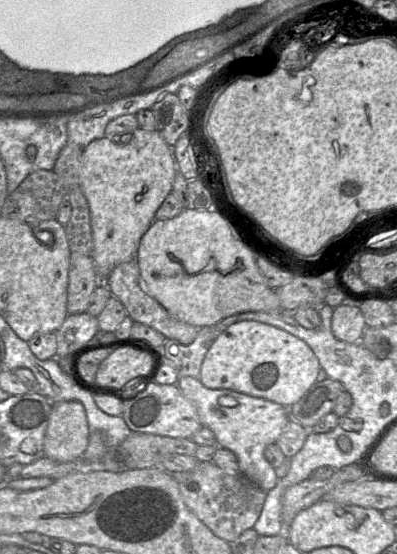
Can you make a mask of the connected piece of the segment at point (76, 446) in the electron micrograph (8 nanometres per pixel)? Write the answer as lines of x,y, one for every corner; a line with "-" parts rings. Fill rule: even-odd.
80,402
52,403
44,436
44,455
57,462
82,458
89,435
85,408

